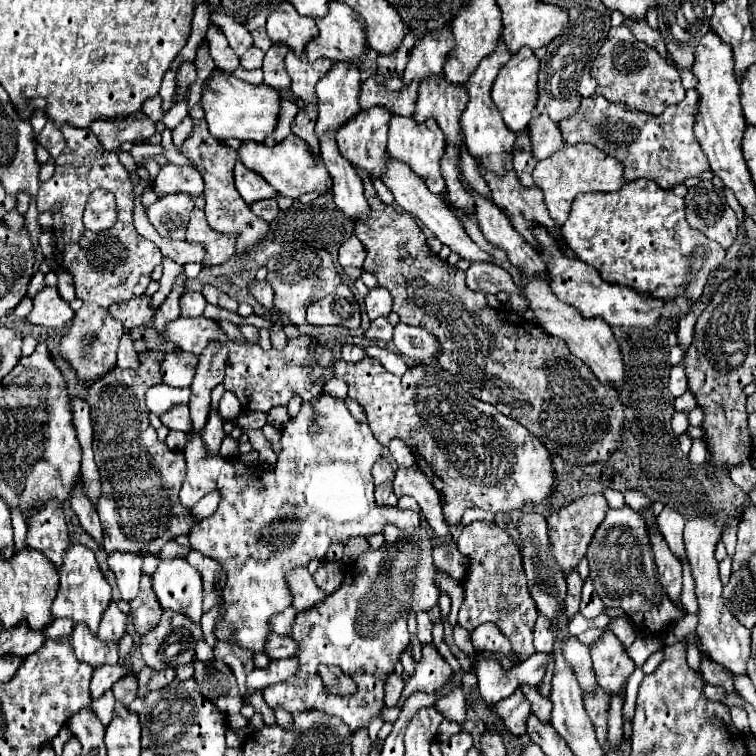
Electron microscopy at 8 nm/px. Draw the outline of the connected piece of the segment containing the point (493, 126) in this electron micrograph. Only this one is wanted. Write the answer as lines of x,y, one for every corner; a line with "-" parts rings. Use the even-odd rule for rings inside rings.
500,42
496,52
480,62
478,70
470,76
470,82
468,82
468,98
470,100
468,100
466,110
462,114
462,134
464,134
466,150
474,156
474,160
482,168
494,172
496,176
502,176
512,170
512,150
514,150
514,140
516,140
516,134
506,128
506,124
502,122
502,116
498,114
498,110
494,108
494,102
490,98
492,82
494,82
498,70
508,60
510,60
510,52
504,48
504,42

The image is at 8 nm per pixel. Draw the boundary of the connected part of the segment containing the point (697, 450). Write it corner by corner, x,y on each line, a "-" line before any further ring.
694,440
692,442
692,450
690,450
690,462
692,464
702,464
706,462
706,456
708,456
708,448
706,448
706,442
704,440

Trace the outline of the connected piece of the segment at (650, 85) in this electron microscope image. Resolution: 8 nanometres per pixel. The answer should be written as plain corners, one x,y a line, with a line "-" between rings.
628,26
612,28
600,54
594,60
592,76
598,82
598,92
610,102
624,102
630,108
647,114
660,115
664,110
684,98
684,86
680,82
674,64
662,60
662,56
634,38

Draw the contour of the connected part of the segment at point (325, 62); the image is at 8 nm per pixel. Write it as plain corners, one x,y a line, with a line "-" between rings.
288,52
286,56
286,72
292,78
292,94
302,98
306,104
318,102
316,96
316,84
318,80
332,68
332,62
328,58
316,60
310,64
306,58
298,58
294,52

